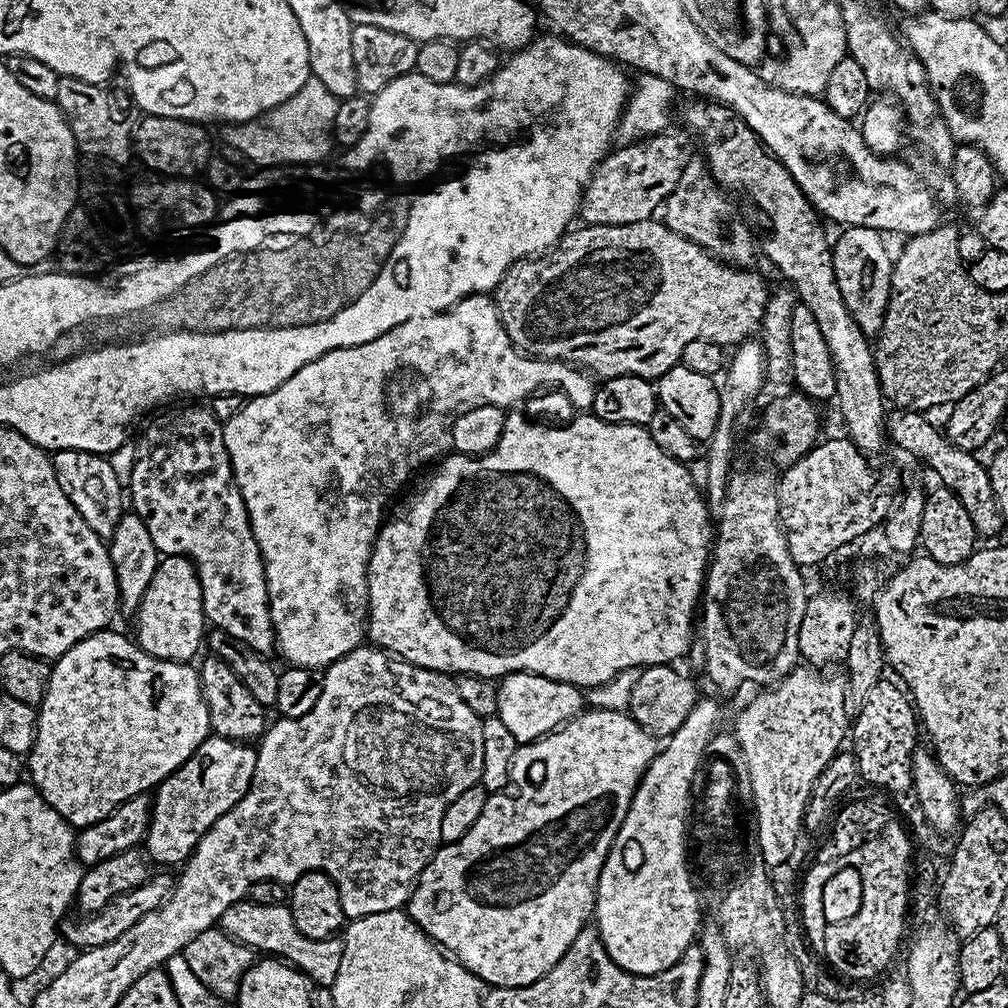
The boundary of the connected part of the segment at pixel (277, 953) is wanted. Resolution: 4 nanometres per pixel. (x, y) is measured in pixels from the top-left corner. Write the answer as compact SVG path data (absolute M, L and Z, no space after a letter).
M245 898L225 910L218 924L226 935L233 936L240 944L247 944L260 954L283 958L299 968L313 985L331 986L338 978L338 966L342 966L343 939L336 936L328 936L324 940L306 938L306 934L294 926L292 911L284 904L255 904Z

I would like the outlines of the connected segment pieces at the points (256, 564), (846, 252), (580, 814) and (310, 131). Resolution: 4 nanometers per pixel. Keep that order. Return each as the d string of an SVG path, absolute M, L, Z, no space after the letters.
M207 407L204 408L176 408L173 412L164 412L157 420L148 424L148 429L141 434L136 444L136 461L134 462L134 474L130 485L132 491L131 511L140 516L150 530L150 537L154 538L154 546L157 553L165 556L186 556L196 567L198 582L202 586L202 606L204 607L204 619L209 625L225 631L240 639L248 647L261 654L268 654L276 648L276 631L272 625L270 606L268 605L268 587L266 586L266 574L264 573L264 559L260 553L258 542L254 538L254 530L250 526L250 518L246 514L246 506L242 502L242 494L236 485L236 479L232 477L232 463L230 454L226 450L226 438L224 437L224 425L216 419L215 414Z
M845 227L840 241L835 241L832 248L832 265L838 282L838 290L842 290L842 298L846 302L846 310L854 318L865 336L872 338L879 333L884 315L888 309L888 296L892 292L893 257L888 257L884 249L885 237L874 228Z
M588 708L581 711L576 719L569 720L567 724L561 724L556 731L548 733L542 739L519 745L514 754L510 781L511 787L513 789L516 787L516 797L513 800L504 801L503 795L489 795L486 806L482 806L482 814L478 822L474 822L474 826L470 826L470 830L462 834L462 838L436 849L430 862L422 870L420 879L416 881L411 898L408 899L406 905L408 917L435 944L439 944L447 955L466 970L473 972L485 985L494 988L521 988L542 978L542 974L551 972L552 967L562 958L562 954L566 954L570 942L574 942L574 938L578 938L578 934L589 923L596 906L596 883L600 877L600 871L606 862L610 846L630 810L630 802L634 798L636 788L644 777L649 762L656 757L657 751L657 737L647 732L631 714L601 708Z
M308 78L301 90L297 94L292 95L284 103L272 108L268 112L264 112L260 116L256 116L252 120L248 120L242 124L228 124L221 127L220 140L222 144L230 145L239 148L242 154L246 156L249 163L256 163L261 168L274 168L277 166L292 166L294 162L306 162L305 164L312 164L320 159L332 146L332 126L335 111L339 104L339 99L330 94L326 86L322 82L312 78Z

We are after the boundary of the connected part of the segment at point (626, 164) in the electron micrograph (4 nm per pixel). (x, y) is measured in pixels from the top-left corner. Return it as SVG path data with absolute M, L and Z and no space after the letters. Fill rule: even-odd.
M655 134L617 147L617 152L609 151L584 185L579 219L584 224L629 224L653 219L678 184L686 161L679 142L668 135Z

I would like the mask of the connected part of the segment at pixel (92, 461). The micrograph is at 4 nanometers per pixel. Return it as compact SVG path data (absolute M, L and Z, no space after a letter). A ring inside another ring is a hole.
M62 448L52 456L52 465L58 478L58 486L62 486L62 494L66 494L70 502L74 502L74 510L78 510L82 518L86 518L86 526L104 541L111 541L124 513L122 507L124 486L115 477L107 457L86 450Z

